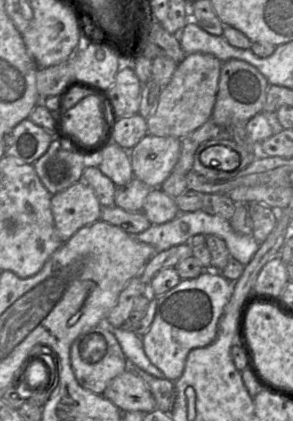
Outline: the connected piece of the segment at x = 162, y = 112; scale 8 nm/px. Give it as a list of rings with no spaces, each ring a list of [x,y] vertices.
[[[192,53],[177,64],[171,81],[161,89],[158,103],[146,119],[148,134],[182,139],[211,119],[222,63],[210,54]]]

